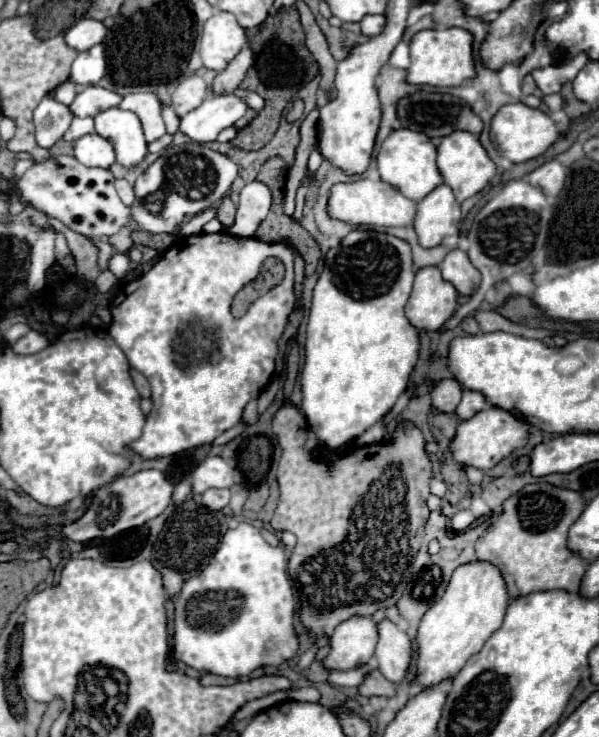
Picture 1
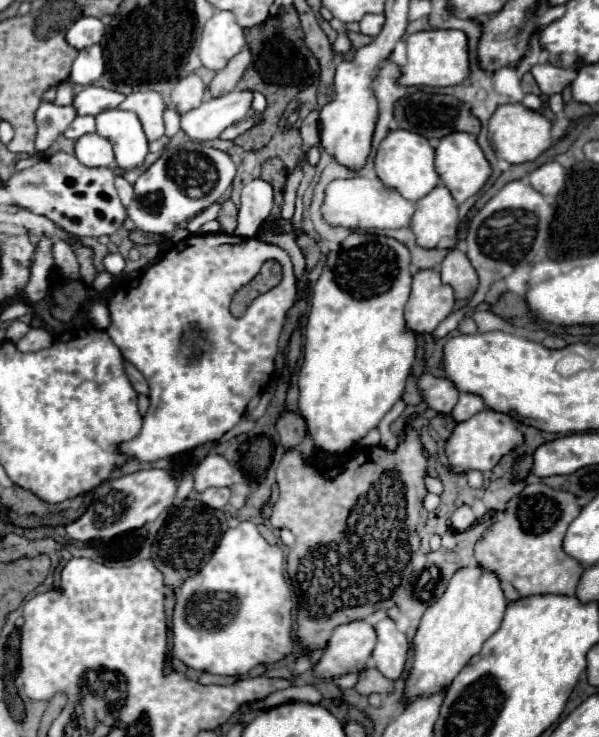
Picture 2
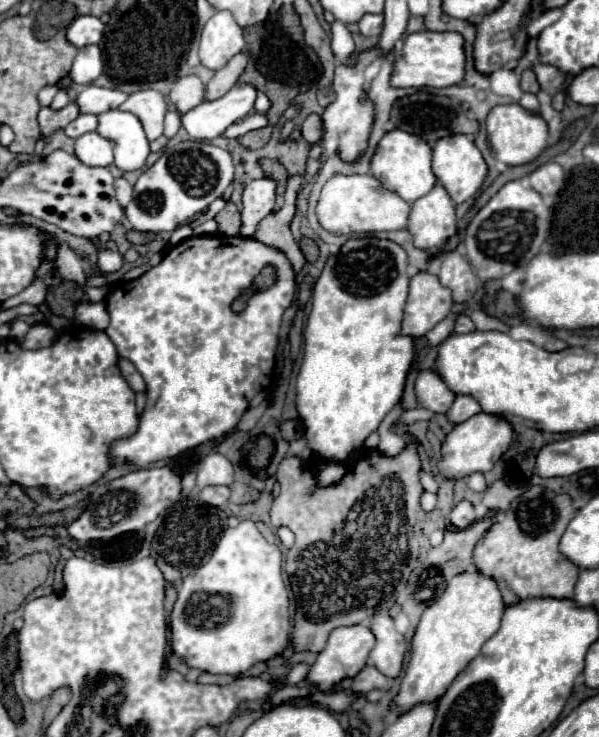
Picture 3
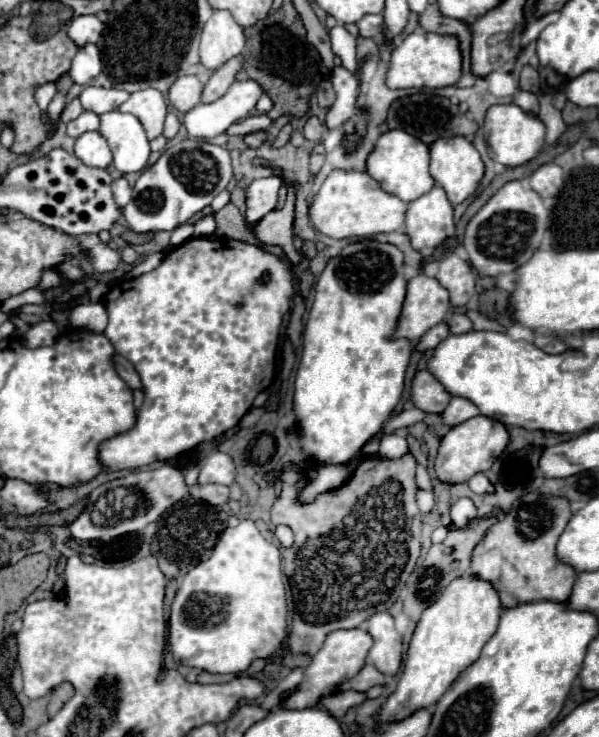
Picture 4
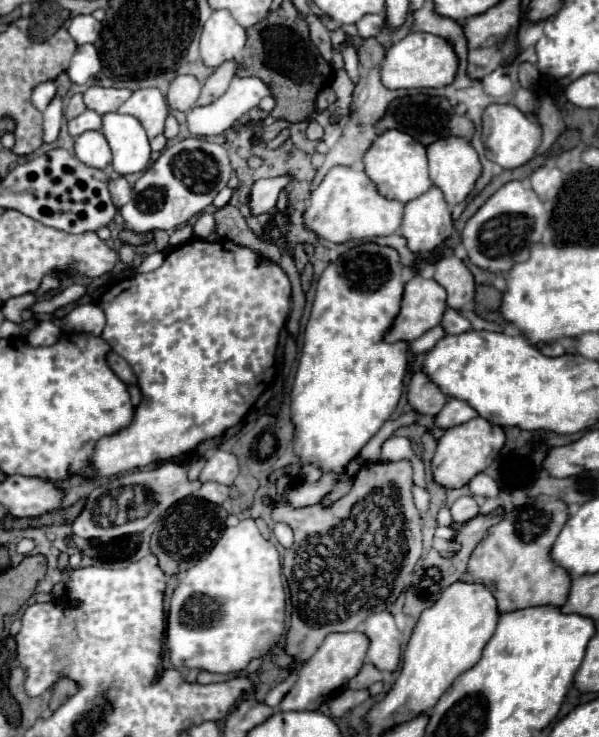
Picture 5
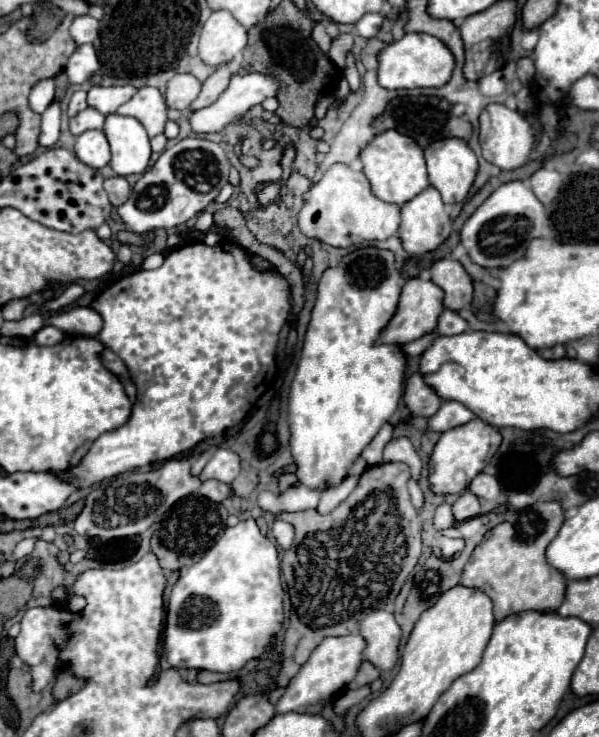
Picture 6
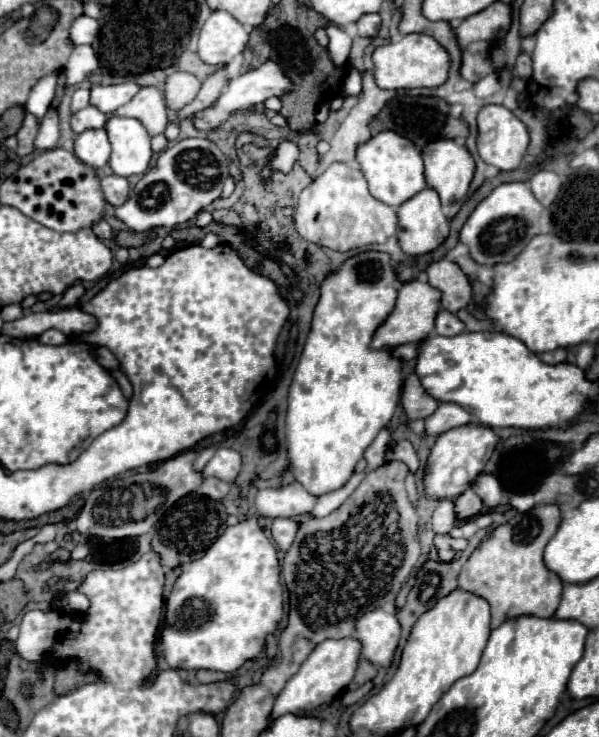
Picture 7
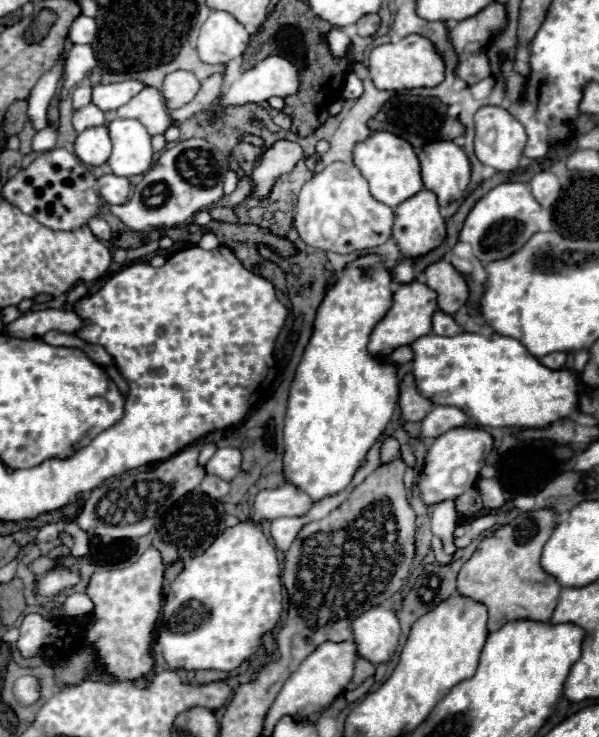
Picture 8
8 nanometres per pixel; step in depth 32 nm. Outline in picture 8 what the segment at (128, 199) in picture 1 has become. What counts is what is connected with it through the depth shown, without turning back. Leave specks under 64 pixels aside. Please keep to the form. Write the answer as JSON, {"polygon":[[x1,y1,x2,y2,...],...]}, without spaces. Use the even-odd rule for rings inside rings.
{"polygon":[[108,174,108,176,102,176,98,180,98,186,100,186,102,198,108,204,124,204,128,200,128,194,130,194,128,178,122,178,122,176,116,176,116,174]]}

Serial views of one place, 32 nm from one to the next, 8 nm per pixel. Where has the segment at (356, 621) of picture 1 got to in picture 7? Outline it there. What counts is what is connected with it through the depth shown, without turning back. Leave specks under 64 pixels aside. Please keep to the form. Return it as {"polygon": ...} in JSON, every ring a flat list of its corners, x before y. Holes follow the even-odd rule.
{"polygon":[[358,638,324,640,322,644,318,644,318,648,314,648,314,652,308,656,308,660,302,664,302,668,288,680,284,690,278,694,270,720,278,718,282,714,288,714,288,712,310,714,316,708,320,708,322,704,330,704,352,682,358,662,362,658,360,650,362,650,362,642]]}

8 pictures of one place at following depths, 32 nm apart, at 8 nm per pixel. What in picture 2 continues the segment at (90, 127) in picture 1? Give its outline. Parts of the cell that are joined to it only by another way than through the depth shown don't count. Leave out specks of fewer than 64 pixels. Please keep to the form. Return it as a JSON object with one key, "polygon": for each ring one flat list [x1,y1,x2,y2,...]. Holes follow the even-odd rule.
{"polygon":[[76,116,74,122,68,126,68,130,64,132,66,138,70,140,78,140,80,136,88,134,88,132,94,132,94,118,92,116]]}

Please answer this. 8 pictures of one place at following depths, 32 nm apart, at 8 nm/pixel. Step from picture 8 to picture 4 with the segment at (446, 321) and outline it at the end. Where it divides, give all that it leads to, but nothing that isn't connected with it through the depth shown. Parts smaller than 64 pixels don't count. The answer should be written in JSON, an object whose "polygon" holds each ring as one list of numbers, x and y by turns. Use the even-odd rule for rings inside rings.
{"polygon":[[450,314,450,318,448,318,448,322,450,322,450,332,452,334,464,334,464,332,470,332,472,330,472,322,470,322,470,318,466,316,466,314]]}

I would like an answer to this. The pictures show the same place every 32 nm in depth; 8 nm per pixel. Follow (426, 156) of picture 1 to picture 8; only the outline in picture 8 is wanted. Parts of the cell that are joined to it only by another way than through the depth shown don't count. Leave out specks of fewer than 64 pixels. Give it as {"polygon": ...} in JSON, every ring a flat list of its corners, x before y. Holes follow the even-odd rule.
{"polygon":[[374,132,370,140,358,144,358,148,354,148,354,162,362,172,362,176,366,178,366,182,370,184,370,194,376,200,384,202,386,206,396,208,398,204,412,198,424,188,420,174,420,160,412,144,392,132]]}

